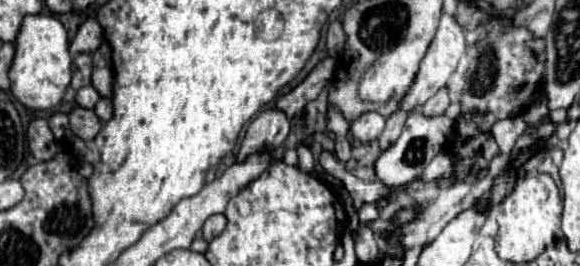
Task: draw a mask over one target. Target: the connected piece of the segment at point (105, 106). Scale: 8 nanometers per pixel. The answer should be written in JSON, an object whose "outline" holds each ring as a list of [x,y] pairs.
{"outline":[[[100,98],[100,102],[94,106],[94,112],[102,122],[108,122],[112,118],[112,102],[108,98]]]}

